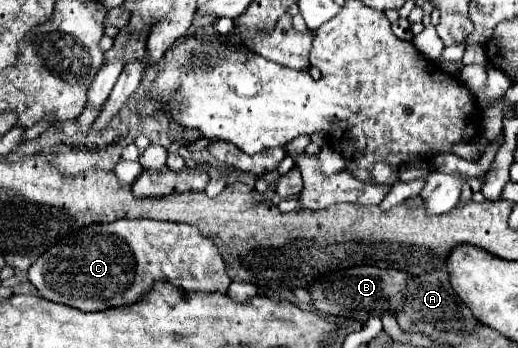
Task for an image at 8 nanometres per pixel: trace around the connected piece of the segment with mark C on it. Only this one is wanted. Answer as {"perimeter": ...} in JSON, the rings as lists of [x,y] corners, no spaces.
{"perimeter":[[[127,218],[111,224],[89,224],[75,236],[67,236],[29,266],[27,278],[39,296],[83,312],[133,304],[157,280],[175,278],[175,286],[187,292],[223,294],[231,284],[217,246],[195,226]]]}

